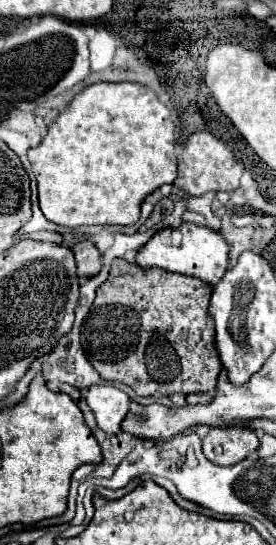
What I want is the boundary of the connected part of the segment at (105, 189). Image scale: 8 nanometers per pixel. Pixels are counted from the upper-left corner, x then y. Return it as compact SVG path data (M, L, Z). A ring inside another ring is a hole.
M133 82L91 84L71 100L49 126L43 142L31 148L27 156L37 178L39 206L47 220L71 228L81 224L135 224L143 198L161 184L171 184L177 176L175 124L151 88Z

